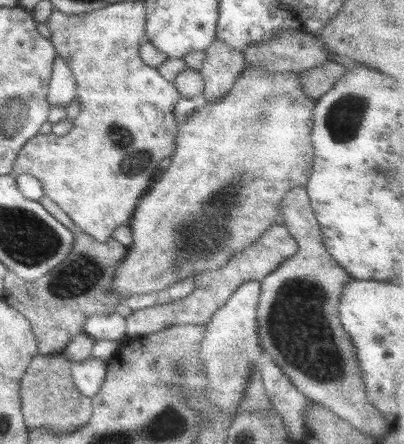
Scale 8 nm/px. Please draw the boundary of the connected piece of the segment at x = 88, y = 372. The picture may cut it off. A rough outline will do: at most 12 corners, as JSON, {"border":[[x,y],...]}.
{"border":[[96,357],[71,362],[72,378],[84,396],[98,394],[106,361]]}

